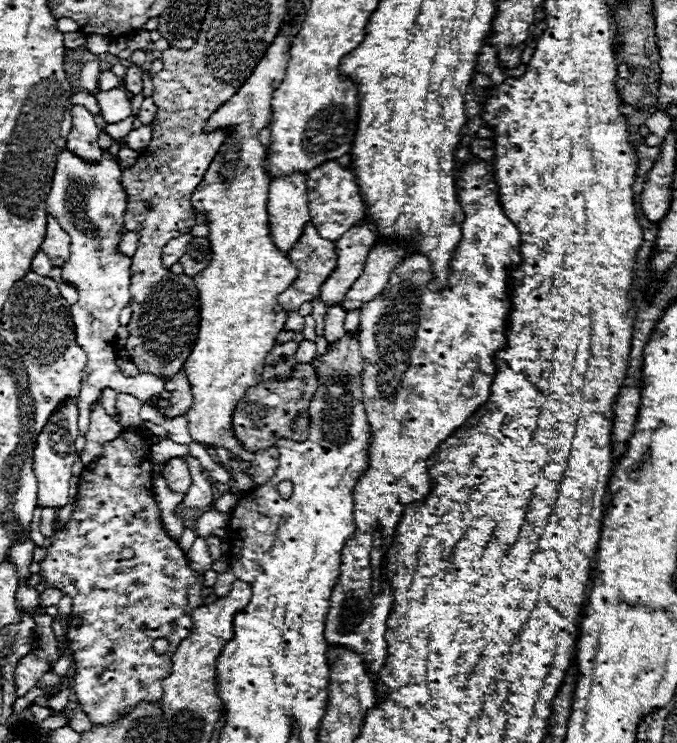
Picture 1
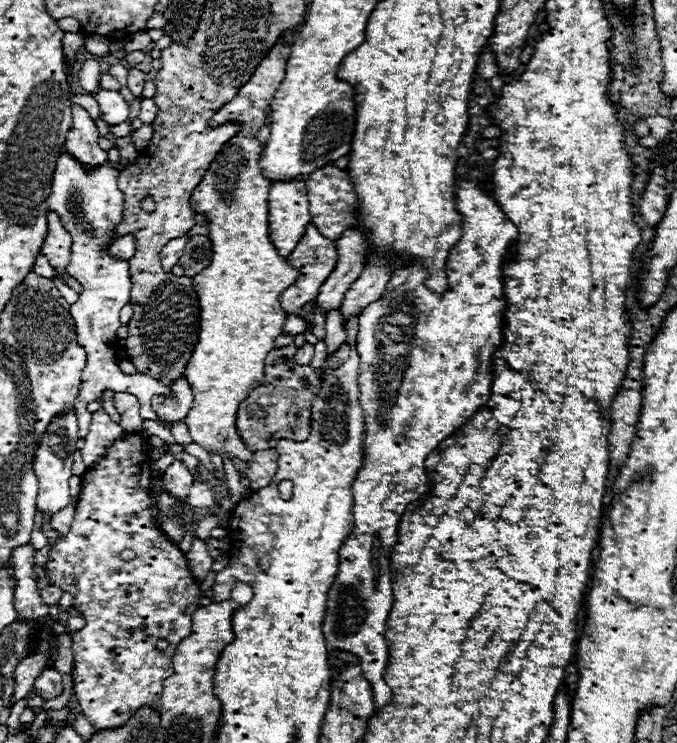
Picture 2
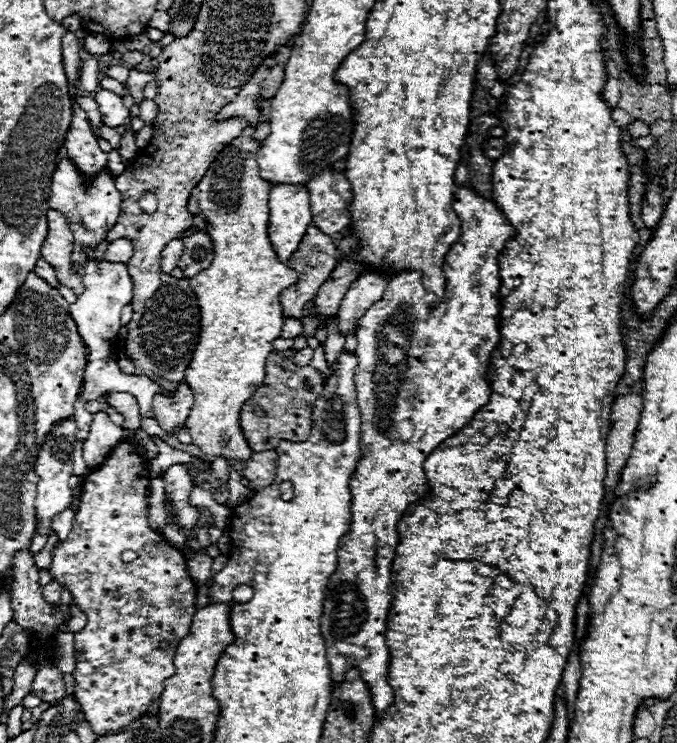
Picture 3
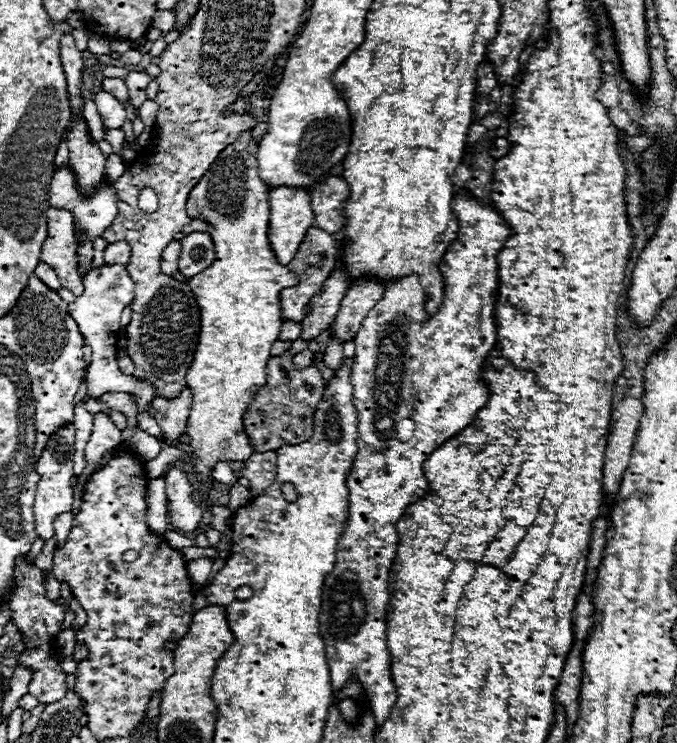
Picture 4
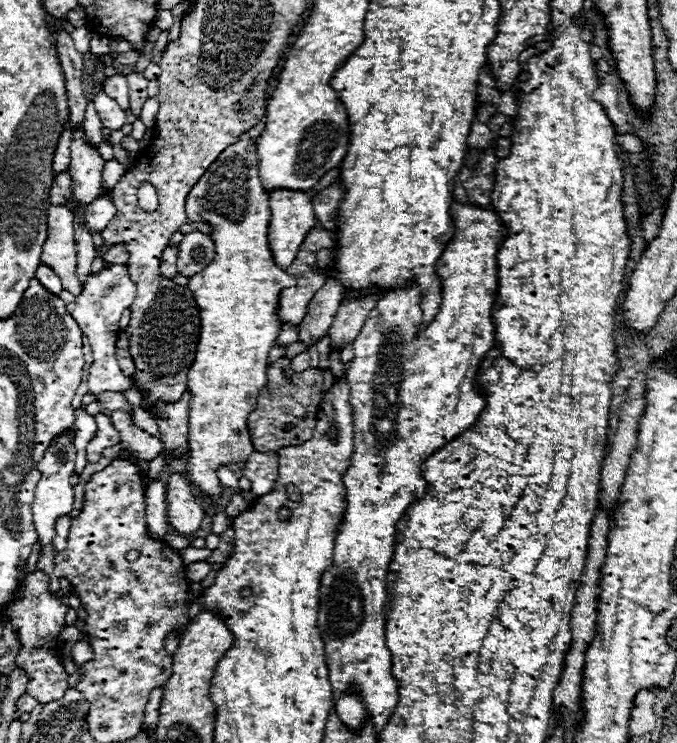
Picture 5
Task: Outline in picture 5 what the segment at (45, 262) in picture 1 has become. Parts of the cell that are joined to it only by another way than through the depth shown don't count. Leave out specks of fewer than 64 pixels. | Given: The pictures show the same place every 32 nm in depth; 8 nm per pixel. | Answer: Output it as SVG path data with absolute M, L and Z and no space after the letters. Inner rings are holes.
M40 264L40 268L36 270L36 278L54 294L60 294L62 290L62 284L60 284L60 278L54 274L52 268L48 268L46 264Z

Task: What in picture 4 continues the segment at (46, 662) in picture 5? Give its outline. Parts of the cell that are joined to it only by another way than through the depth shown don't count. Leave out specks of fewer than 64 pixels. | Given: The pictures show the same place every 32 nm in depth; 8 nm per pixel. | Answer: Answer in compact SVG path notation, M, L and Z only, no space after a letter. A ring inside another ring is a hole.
M20 556L20 560L16 560L16 586L10 592L10 610L12 610L12 622L22 630L26 638L26 650L20 656L20 664L34 670L28 694L36 696L40 702L56 702L64 698L66 674L60 670L54 650L54 638L64 624L64 606L46 598L42 584L42 570L30 564L26 556Z

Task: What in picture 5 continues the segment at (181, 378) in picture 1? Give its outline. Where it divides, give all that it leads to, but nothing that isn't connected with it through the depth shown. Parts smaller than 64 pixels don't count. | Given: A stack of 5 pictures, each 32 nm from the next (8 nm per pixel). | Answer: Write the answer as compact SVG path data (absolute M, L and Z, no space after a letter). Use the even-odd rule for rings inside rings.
M186 390L178 402L164 404L156 402L150 408L150 414L160 426L160 440L164 448L178 450L180 454L188 448L188 410L190 410L190 392Z

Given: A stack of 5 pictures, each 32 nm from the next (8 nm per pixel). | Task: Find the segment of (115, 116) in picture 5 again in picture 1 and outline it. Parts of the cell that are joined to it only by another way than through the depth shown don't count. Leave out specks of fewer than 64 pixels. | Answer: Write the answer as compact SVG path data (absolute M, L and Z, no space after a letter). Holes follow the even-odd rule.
M120 84L118 88L112 88L108 92L98 92L96 100L100 104L100 112L104 116L104 120L108 124L120 122L124 118L128 118L132 114L132 104L130 104L130 96L126 94L124 84Z

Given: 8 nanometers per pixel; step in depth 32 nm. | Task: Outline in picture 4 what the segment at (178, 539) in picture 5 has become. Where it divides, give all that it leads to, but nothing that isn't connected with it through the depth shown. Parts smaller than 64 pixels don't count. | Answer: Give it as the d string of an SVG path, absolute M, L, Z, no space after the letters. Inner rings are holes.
M168 528L168 530L164 532L164 540L166 540L172 548L176 548L176 550L180 550L180 548L184 548L184 546L192 546L192 540L186 538L184 534L180 534L180 530L176 530L176 528Z

